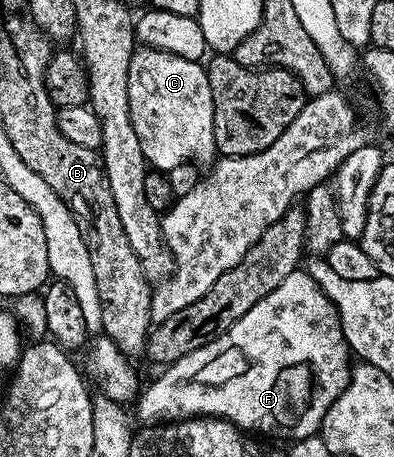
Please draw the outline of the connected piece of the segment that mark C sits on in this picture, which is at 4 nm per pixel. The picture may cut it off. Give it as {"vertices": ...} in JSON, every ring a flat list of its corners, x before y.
{"vertices":[[136,47,131,56,129,70,129,114,137,138,141,138,143,157,152,169,169,174,173,166,188,162,196,165,210,165,216,159,217,149,213,134,213,90,209,90,206,67,200,61,181,58,172,52,162,52,159,48]]}

